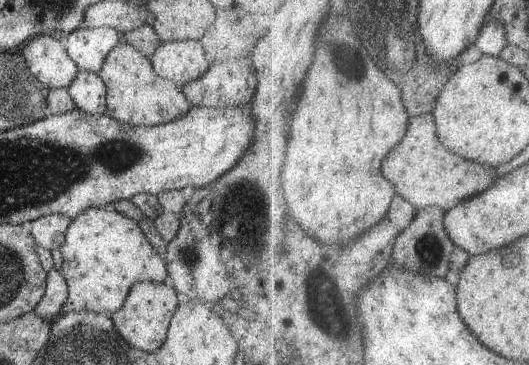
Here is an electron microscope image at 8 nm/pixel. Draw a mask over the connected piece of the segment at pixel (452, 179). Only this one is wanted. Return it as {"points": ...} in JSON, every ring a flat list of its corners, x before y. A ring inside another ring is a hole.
{"points":[[434,113,411,118,408,137,404,138,402,146,392,150,392,156,384,162,384,174,392,178,401,196,420,209,440,206,447,212,470,198,492,190,500,178,496,170,496,166,467,160,447,148,440,139]]}

